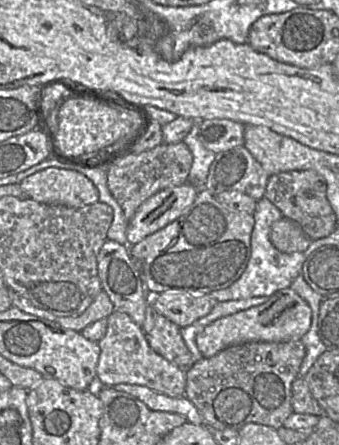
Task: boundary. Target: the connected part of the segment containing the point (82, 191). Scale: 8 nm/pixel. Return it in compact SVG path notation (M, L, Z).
M48 167L19 183L25 197L44 204L81 208L99 202L95 184L71 169Z

